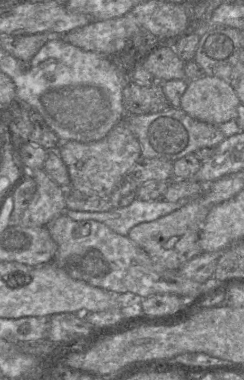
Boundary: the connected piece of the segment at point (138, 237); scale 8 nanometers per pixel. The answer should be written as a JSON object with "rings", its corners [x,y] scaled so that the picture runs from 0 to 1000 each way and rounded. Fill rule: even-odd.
{"rings":[[[820,516],[738,550],[635,582],[574,587],[533,603],[520,624],[582,653],[623,684],[684,711],[734,711],[758,692],[824,668],[820,608],[865,547]]]}

